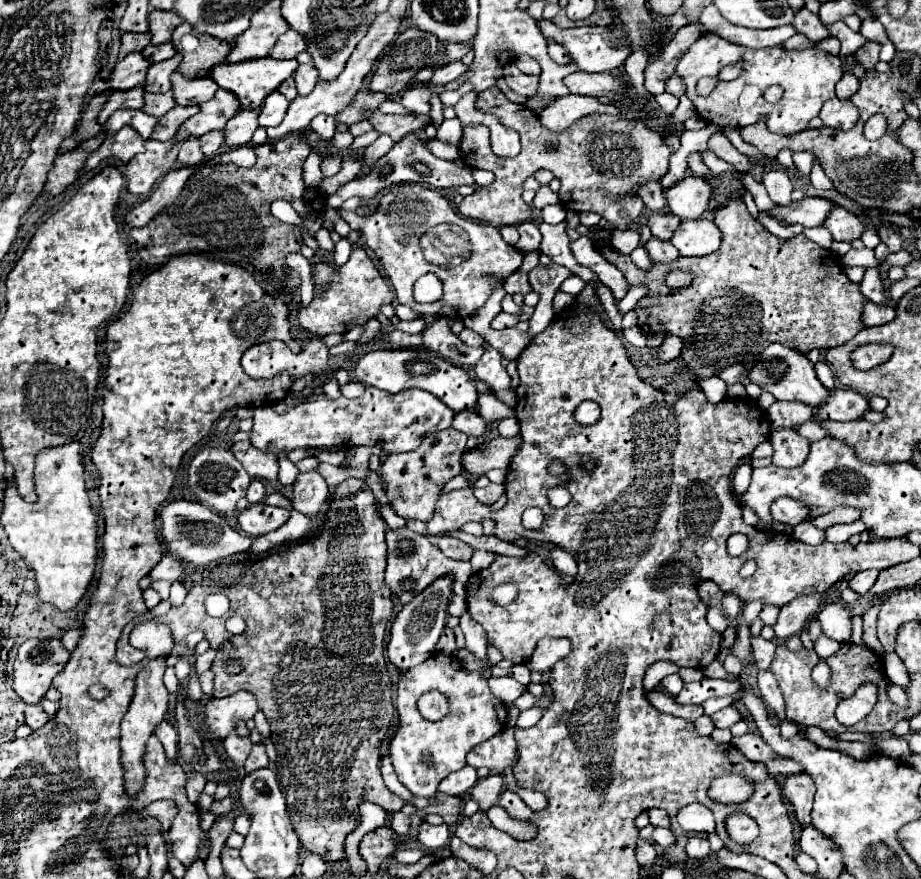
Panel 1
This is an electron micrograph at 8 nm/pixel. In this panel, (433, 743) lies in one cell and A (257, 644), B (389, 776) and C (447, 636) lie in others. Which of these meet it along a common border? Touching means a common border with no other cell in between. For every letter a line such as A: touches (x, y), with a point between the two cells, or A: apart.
A: touches (393, 701)
B: touches (396, 773)
C: touches (445, 654)

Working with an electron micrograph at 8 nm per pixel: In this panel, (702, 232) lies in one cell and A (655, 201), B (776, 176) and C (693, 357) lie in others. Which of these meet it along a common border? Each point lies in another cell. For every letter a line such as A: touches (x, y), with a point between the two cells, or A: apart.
A: apart
B: apart
C: touches (710, 253)

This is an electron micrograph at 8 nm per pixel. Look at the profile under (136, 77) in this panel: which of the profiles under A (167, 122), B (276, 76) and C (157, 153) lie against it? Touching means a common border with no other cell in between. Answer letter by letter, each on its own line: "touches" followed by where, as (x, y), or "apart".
A: apart
B: apart
C: apart

